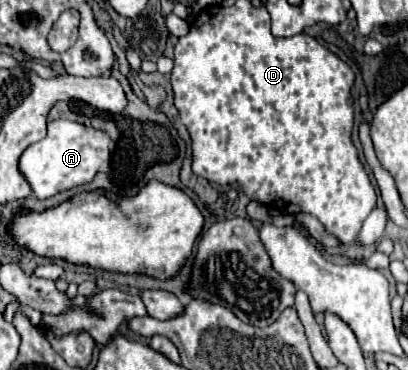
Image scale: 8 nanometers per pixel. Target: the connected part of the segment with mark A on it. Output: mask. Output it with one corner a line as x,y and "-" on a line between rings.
55,120
55,122
49,122
47,136
41,142
31,144
23,152
19,160
19,168
27,178
27,182
31,184
33,194
39,200
45,200
57,194
59,190
89,182
97,174
103,160
109,158
111,150
113,150
113,142
107,132
89,128
79,122
71,122
71,120

